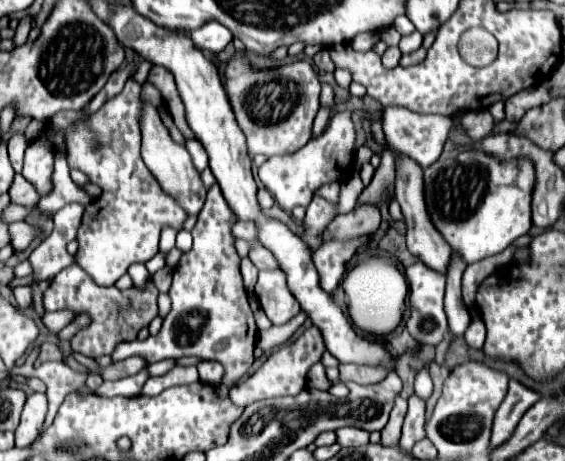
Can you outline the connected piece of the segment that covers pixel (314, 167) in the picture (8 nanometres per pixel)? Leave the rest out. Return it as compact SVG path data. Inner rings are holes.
M337 113L327 131L311 139L301 151L295 151L295 155L273 155L259 167L259 179L267 187L267 191L275 197L279 207L287 213L291 213L293 207L301 205L307 207L311 201L311 195L315 189L319 189L325 183L331 181L343 181L349 177L353 169L353 153L355 153L355 129L349 113Z

